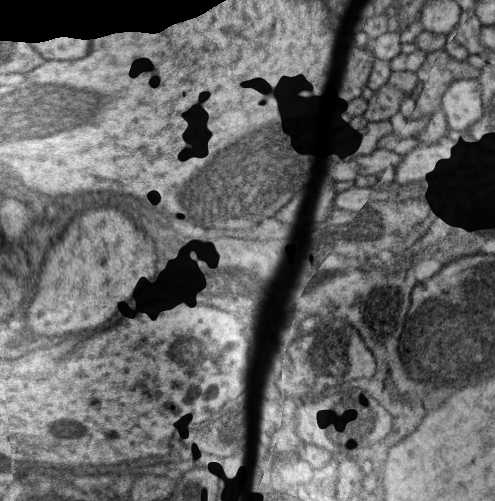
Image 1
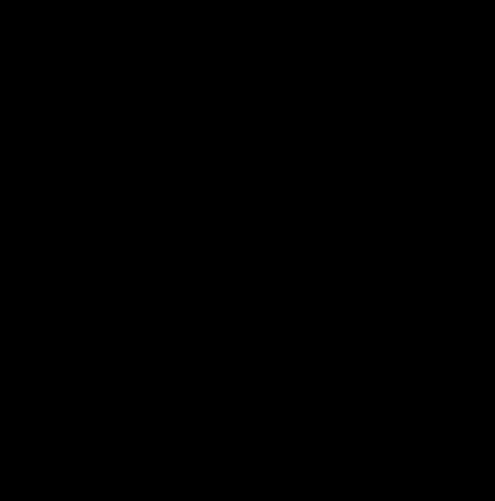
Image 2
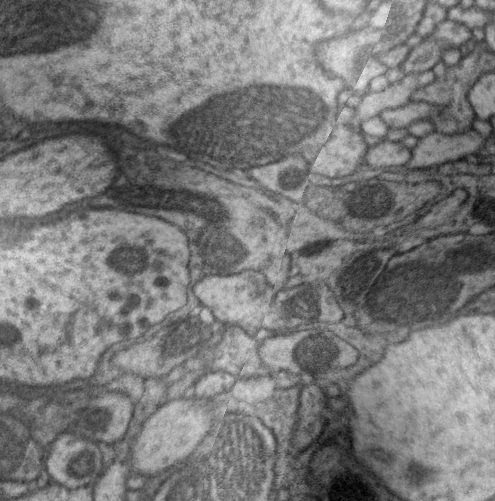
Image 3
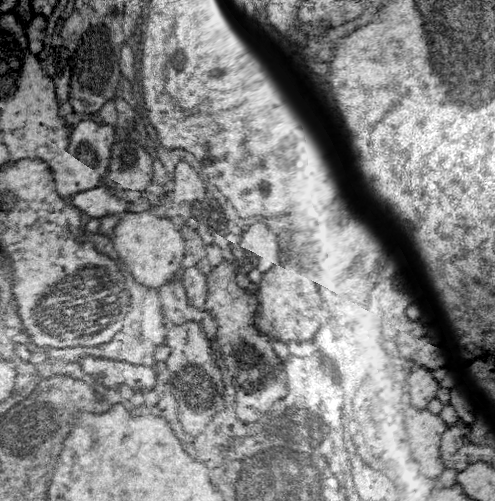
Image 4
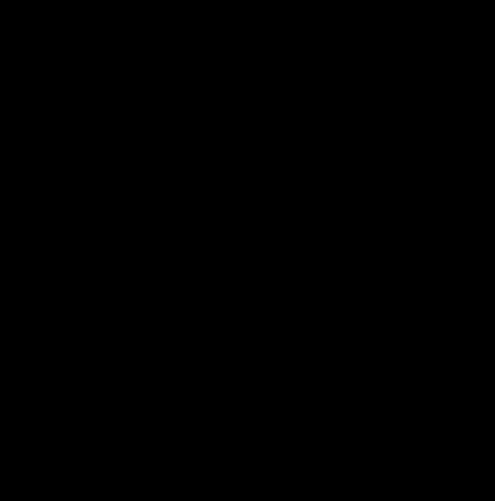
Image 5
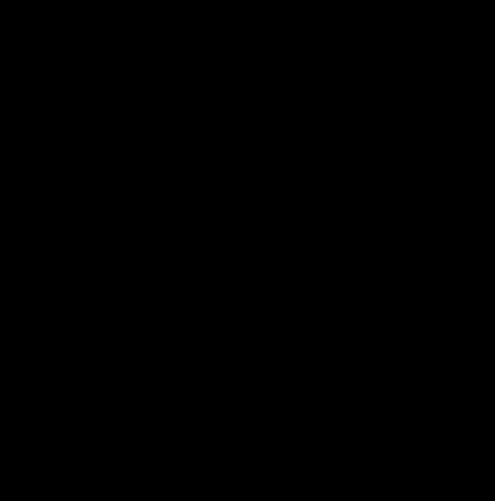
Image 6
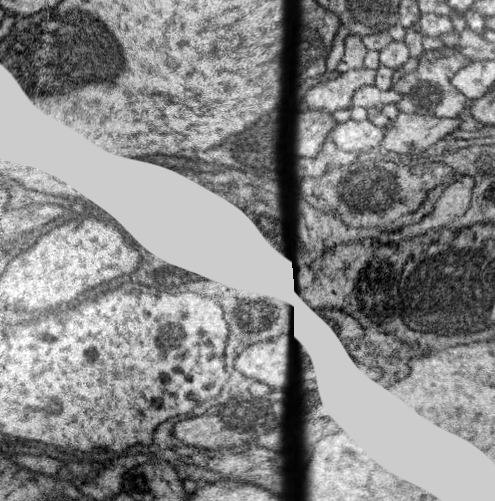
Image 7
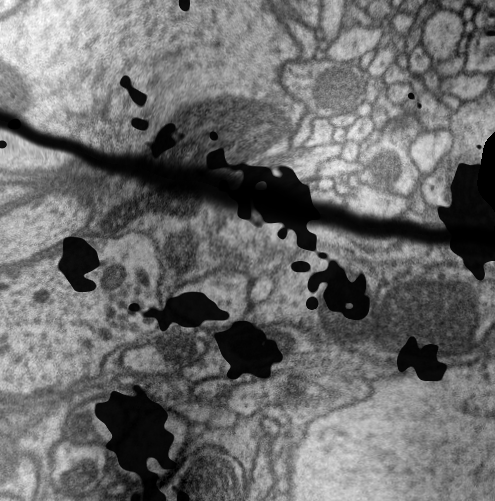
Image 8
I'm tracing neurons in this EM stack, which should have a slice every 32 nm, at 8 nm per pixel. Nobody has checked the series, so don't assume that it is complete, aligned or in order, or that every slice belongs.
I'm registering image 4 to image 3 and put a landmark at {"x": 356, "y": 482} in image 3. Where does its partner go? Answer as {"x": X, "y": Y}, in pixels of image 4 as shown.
{"x": 60, "y": 423}

